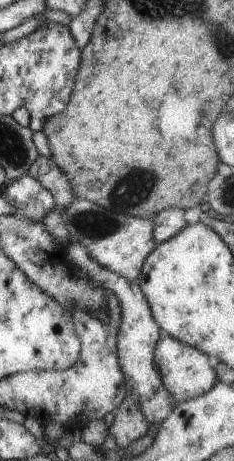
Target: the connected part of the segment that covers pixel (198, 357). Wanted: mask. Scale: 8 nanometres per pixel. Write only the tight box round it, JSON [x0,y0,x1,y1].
[154,334,218,402]

